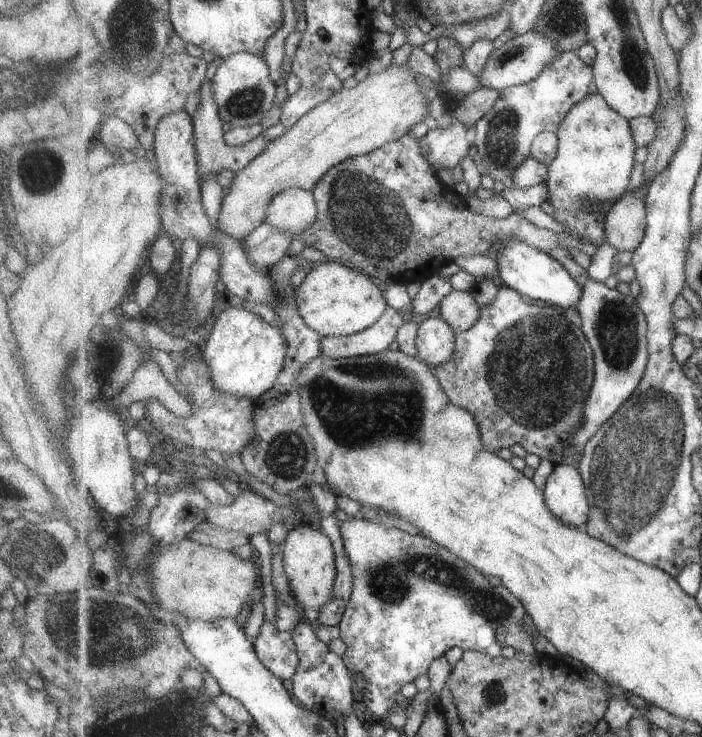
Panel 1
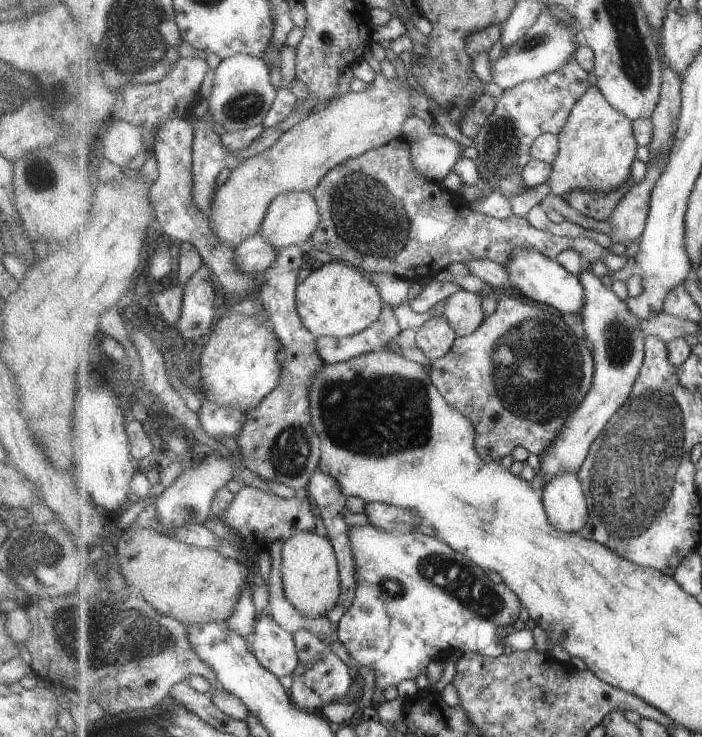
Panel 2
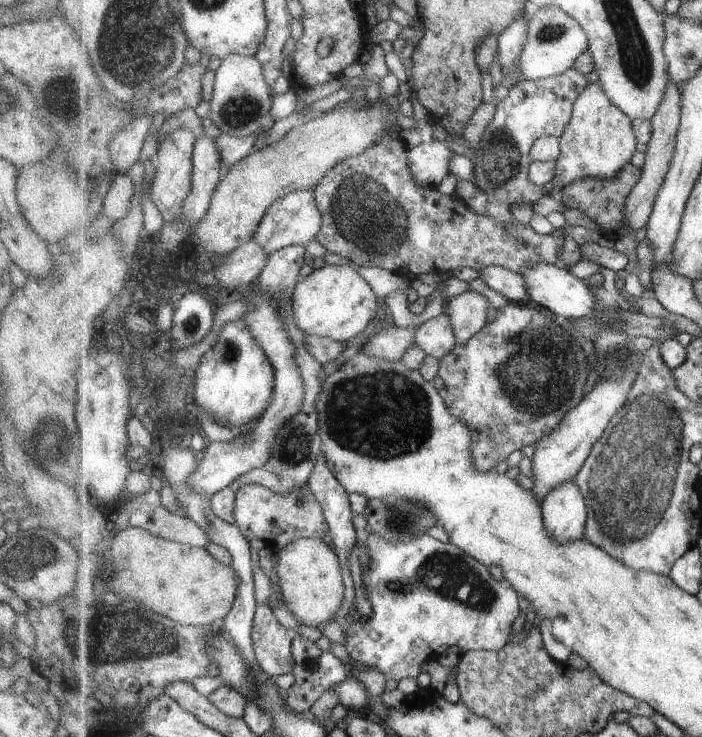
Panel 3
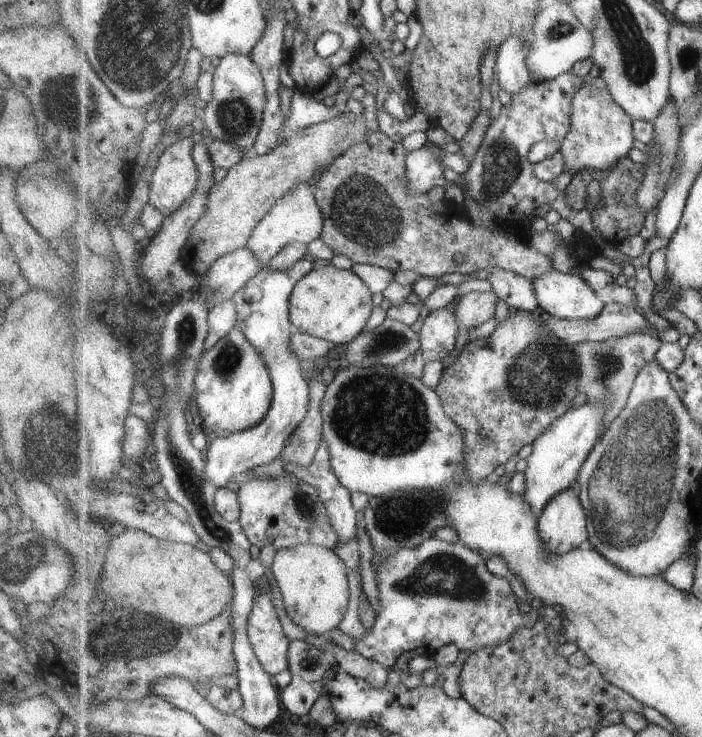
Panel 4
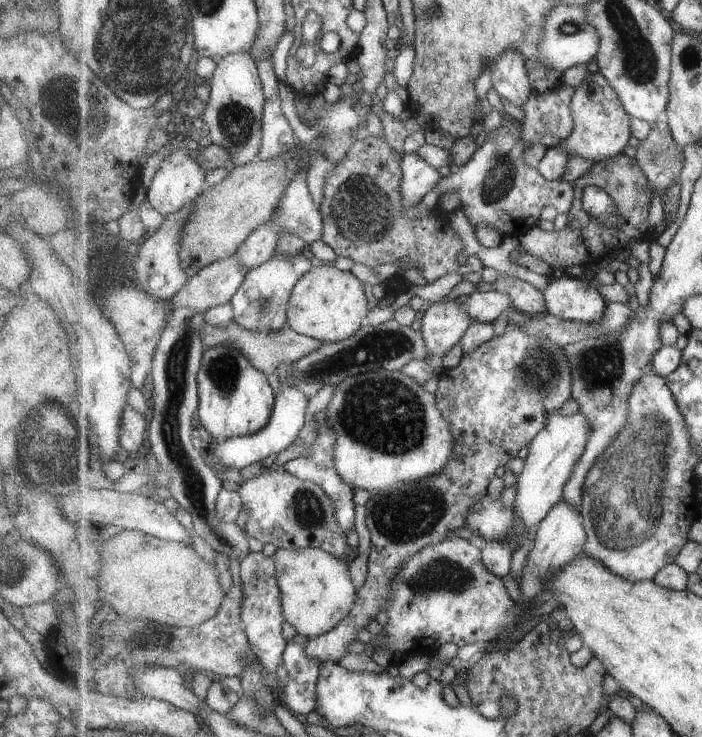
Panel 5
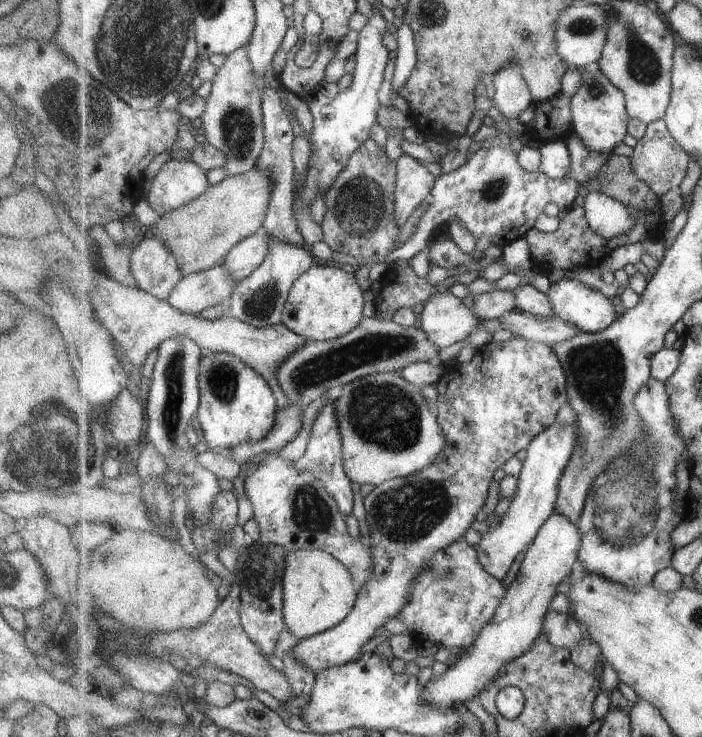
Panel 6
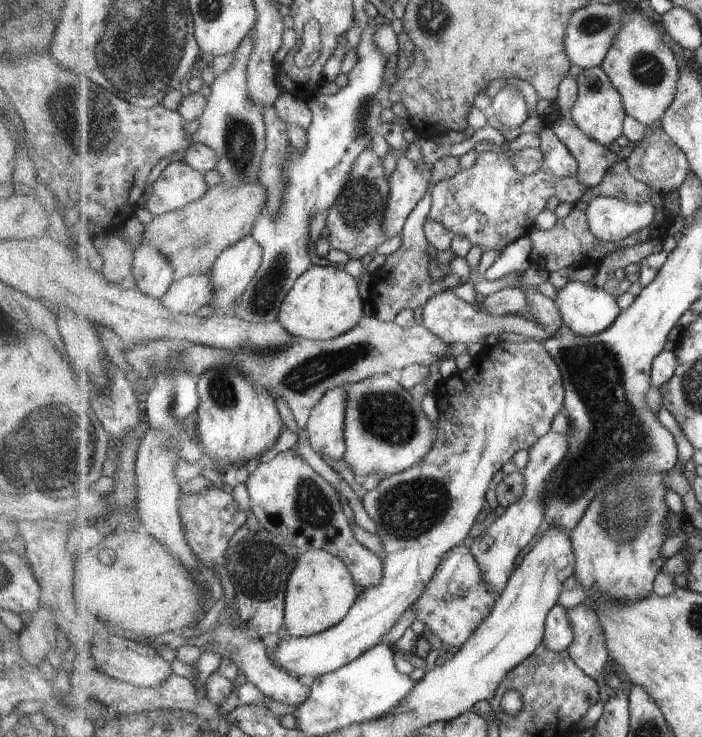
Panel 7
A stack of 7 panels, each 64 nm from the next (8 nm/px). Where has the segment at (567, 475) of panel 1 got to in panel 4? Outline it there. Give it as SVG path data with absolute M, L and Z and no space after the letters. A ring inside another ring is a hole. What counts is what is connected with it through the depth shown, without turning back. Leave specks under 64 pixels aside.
M571 487L557 494L539 517L546 550L569 553L588 544L588 517L578 492Z

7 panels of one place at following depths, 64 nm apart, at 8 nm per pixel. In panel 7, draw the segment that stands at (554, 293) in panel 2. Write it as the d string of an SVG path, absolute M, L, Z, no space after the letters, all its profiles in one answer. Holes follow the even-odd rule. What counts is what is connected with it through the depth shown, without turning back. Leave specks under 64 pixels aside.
M568 282L561 290L557 291L554 302L558 305L565 327L585 337L594 336L607 331L622 315L622 310L617 304L615 296L605 288L598 288L588 282Z

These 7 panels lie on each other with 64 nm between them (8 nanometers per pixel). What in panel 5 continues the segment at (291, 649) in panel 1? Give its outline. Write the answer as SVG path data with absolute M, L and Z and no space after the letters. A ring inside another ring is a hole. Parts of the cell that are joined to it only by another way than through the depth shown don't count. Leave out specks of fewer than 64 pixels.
M250 552L240 568L245 598L242 601L242 623L252 652L258 660L273 673L284 666L283 656L287 649L287 640L283 636L282 593L276 578L276 565L273 554L265 558L262 552Z

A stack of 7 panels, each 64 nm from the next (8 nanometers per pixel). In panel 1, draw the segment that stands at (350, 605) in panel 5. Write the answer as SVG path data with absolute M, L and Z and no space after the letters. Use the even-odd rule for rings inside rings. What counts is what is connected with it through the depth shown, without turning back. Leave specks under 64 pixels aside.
M318 525L301 526L288 533L282 551L293 598L305 610L317 608L320 611L333 598L337 586L337 556L330 536L327 536Z

